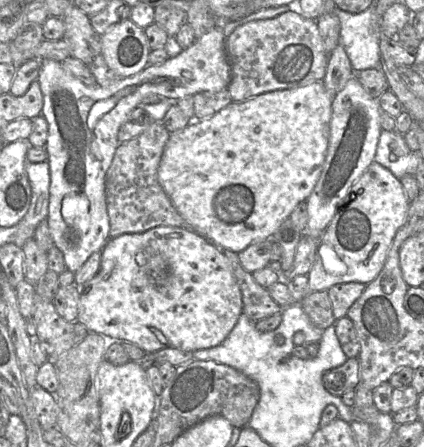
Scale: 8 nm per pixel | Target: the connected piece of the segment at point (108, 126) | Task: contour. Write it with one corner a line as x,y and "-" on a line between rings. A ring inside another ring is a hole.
216,26
176,57
168,58
159,65
148,65
139,73
122,77
107,87
87,86
67,71
61,62
42,59
37,80
43,94
41,115
48,123
46,150
50,168
50,196
46,219
53,244
61,250
68,270
73,273
79,270
91,254
102,250
110,238
105,181
106,172
119,145
117,135
121,125
132,110
139,107
141,101
149,95
163,96
166,100
179,100
202,91
228,89
231,69
225,50
226,38
223,30

